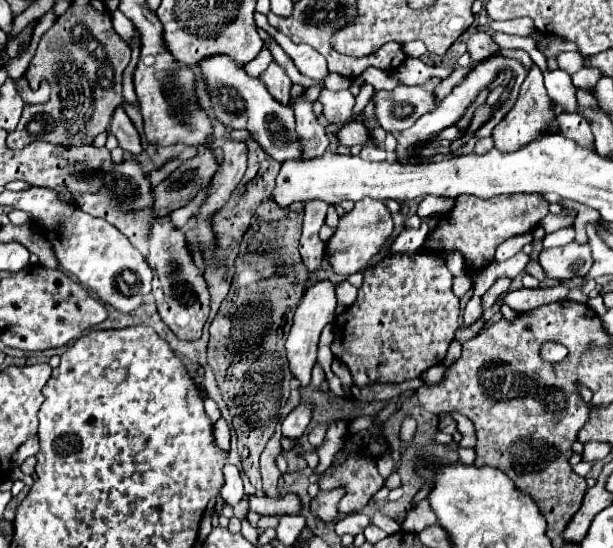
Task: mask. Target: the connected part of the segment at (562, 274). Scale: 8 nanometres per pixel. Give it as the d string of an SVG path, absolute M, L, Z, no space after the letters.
M573 240L565 246L541 250L539 264L547 272L547 278L553 280L569 280L573 276L585 276L593 266L591 244L589 242L577 244Z

